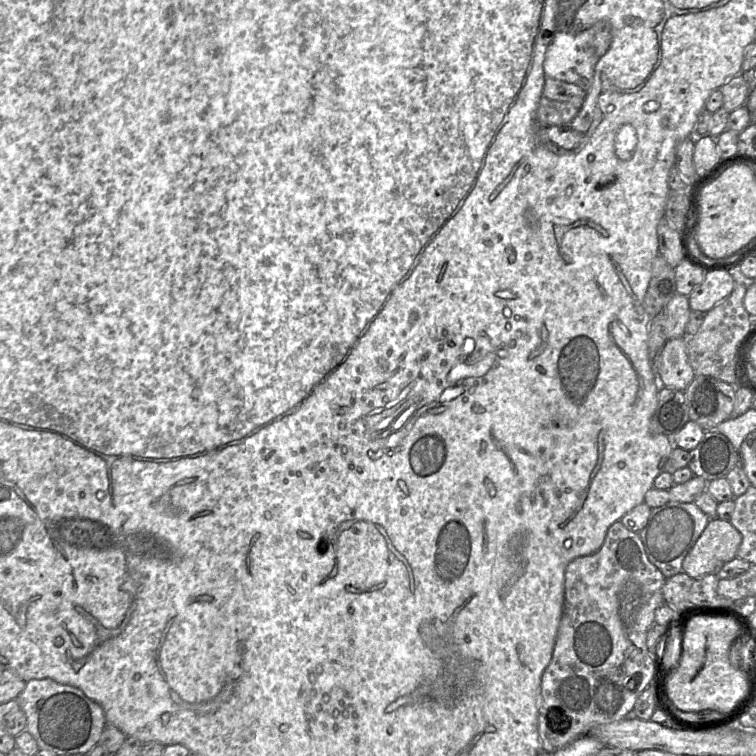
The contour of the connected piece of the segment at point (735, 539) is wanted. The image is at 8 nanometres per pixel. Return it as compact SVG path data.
M711 518L682 563L682 572L698 579L717 573L724 564L737 557L742 542L740 532L730 521Z

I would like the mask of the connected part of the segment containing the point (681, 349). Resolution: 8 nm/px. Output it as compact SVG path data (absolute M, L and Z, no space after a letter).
M686 336L667 340L660 356L659 385L684 391L694 377L687 354Z

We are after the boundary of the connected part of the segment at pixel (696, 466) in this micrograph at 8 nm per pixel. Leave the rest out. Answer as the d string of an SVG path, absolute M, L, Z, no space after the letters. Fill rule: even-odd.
M715 428L704 431L701 441L690 451L688 467L695 476L710 482L726 477L738 464L739 451Z

